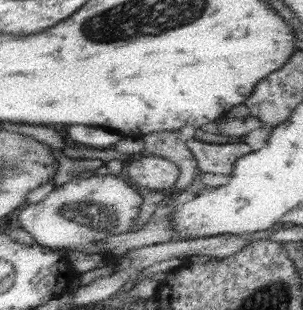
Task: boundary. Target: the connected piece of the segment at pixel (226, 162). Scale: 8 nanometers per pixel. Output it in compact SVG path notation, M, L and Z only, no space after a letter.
M191 138L185 141L189 150L194 154L197 168L200 172L218 175L233 174L235 161L254 152L246 143L215 144Z

